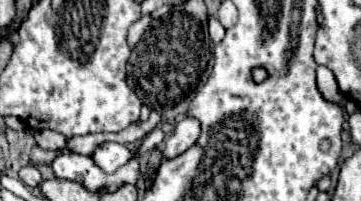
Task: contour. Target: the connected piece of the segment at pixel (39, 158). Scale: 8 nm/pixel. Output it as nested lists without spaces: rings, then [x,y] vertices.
[[[35,145],[33,151],[31,151],[31,161],[33,161],[33,163],[51,163],[53,157],[59,155],[59,153],[61,153],[61,151],[45,151],[45,149],[41,149],[39,145]]]

